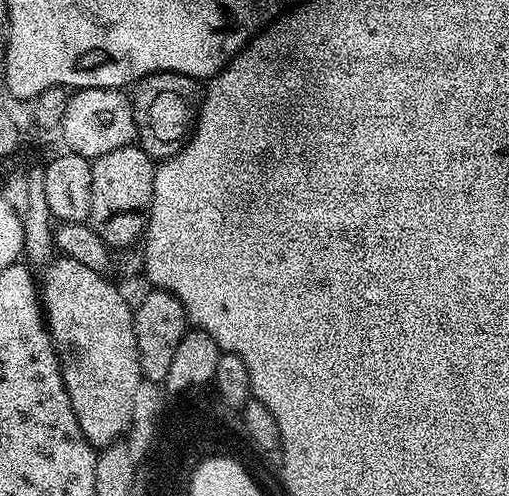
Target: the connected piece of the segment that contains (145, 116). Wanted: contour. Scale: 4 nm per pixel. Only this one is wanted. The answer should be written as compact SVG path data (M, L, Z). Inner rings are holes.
M148 73L131 89L137 141L141 149L154 162L160 163L174 157L193 132L197 110L203 96L198 78L178 73Z

